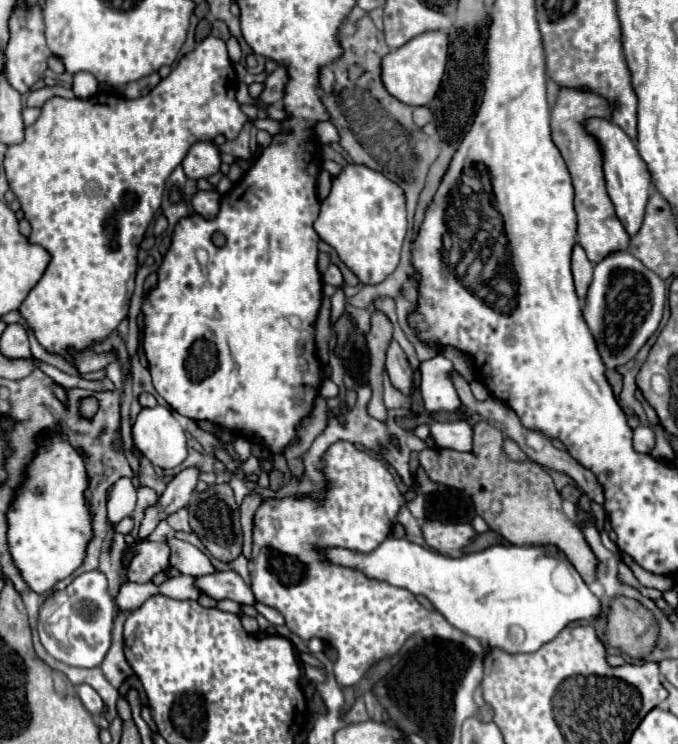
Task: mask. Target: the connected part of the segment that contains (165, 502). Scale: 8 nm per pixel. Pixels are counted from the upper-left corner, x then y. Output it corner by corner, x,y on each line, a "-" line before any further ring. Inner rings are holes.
189,467
189,469
183,469
181,473
177,473
167,483
167,487
161,493
161,497
157,499
157,503
145,509
143,521
139,525
139,537
135,541
137,543
145,541
161,521
165,521
169,515
173,515
175,511
185,507
193,495
197,481
199,481
199,471
195,467

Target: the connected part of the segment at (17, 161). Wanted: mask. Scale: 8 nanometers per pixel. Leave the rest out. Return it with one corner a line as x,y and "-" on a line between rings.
209,35
143,97
127,99
107,91
89,99
51,97
41,107
39,119
25,127
25,139
7,149
3,165
9,187
31,225
29,243
41,245
51,255
43,277
19,307
21,317
45,351
71,361
73,351
105,341
127,317
135,287
137,249
161,205
165,181
193,143
211,141
219,133
227,139
239,135
247,117
235,99
235,91
237,75
227,45

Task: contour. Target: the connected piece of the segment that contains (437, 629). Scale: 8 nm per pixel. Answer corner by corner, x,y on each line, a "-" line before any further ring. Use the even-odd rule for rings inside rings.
337,441
327,449
325,463
327,463
325,471
329,479
329,493
323,501
275,499
275,501
267,501
257,509
255,523
253,523
253,555
249,559
251,589
255,599
259,603
277,609
285,617
287,629
299,635
301,639
317,637
337,649
339,671
335,671
335,677
339,685
355,685
375,661
397,653
403,647
403,643
413,635
423,635
425,639
433,639
433,637
447,639
479,655
483,647
481,643
477,643
477,639
461,631
455,631
455,627
449,625
441,613
427,611
423,605
417,603
413,593
393,587
389,583
367,579
359,571
345,569
339,565
329,565
319,559
315,551
319,545
347,547
363,553
373,551
379,543
383,543
391,535
395,517
403,505
403,495
383,457
373,457
371,453
357,449
349,441

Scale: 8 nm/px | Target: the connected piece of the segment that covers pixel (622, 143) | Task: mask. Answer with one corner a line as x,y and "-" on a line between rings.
589,119
587,129
599,139
599,145
603,149
603,171
605,171
605,181
607,181
607,193
615,205
615,213
625,227
629,235
635,235
641,229
643,215
645,215
645,205
649,201
649,191
651,191
651,179
645,163
641,163
641,157
637,155
637,147
633,139
621,131
615,123
607,119

